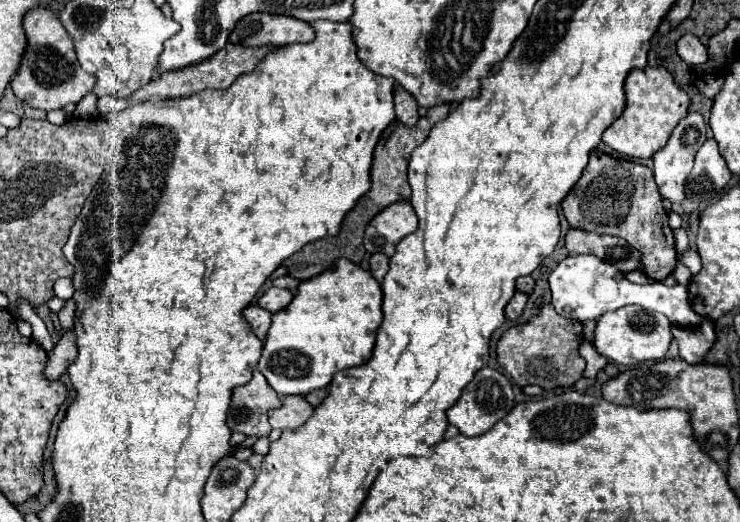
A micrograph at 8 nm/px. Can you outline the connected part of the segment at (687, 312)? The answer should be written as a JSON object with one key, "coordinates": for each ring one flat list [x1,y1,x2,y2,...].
{"coordinates":[[578,254,578,256,566,256,562,262,558,262,558,266,550,272,548,276,550,280,550,290,552,290,552,304,556,308,558,314,566,316,566,318,574,318,578,322,586,322,586,320,598,320,602,314,606,312,614,312,622,306,628,304,638,304,646,310,652,312,662,312,664,316,668,316,668,320,674,326,698,326,698,322,702,322,704,318,698,316,690,302,688,302,688,286,674,286,668,288,660,282,654,284,634,284,630,280,626,280,626,276,614,268,610,262,604,262,600,258,596,258,594,254]]}

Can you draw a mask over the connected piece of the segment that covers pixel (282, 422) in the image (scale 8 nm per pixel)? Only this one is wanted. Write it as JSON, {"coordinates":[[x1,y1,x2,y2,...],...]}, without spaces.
{"coordinates":[[284,396,282,406,276,410,270,410,268,420,272,428,294,430,294,428,300,428,312,416,312,412,314,408,302,396]]}

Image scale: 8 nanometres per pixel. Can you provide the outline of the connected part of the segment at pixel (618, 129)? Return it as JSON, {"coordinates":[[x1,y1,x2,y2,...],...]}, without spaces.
{"coordinates":[[646,66,646,68,634,68,624,84,626,90,626,108,618,120,612,122,612,126,604,132,602,140,626,154,628,158,652,158,656,150,666,146,672,130,678,126,682,118,686,118,690,108,690,94,680,88,672,74,666,68,660,66]]}

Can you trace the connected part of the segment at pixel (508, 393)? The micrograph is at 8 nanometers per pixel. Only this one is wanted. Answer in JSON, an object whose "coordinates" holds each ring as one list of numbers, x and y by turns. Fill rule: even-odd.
{"coordinates":[[484,366,482,370,478,370,474,374,472,382,462,390,462,396,458,398,458,402,446,414,448,414,448,422,452,426,456,426,460,430,460,434,480,436,480,434,488,432,512,408,514,408,514,392,512,392,510,380,504,374,500,374,498,370]]}

